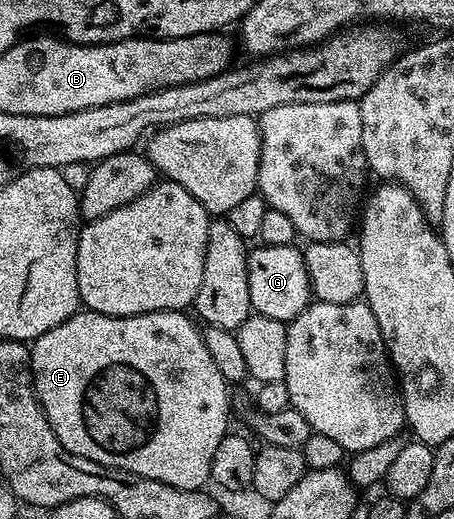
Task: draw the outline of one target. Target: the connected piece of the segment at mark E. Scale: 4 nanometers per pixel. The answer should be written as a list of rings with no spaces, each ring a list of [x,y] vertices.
[[[78,310],[66,322],[54,326],[54,330],[46,330],[37,340],[31,341],[32,354],[32,387],[36,390],[36,401],[42,406],[58,442],[70,454],[78,454],[82,458],[90,458],[102,466],[114,466],[122,470],[130,470],[134,474],[142,474],[146,478],[154,478],[166,482],[170,486],[178,486],[182,490],[203,489],[208,479],[212,478],[214,450],[218,450],[218,442],[229,435],[228,428],[228,391],[230,385],[225,380],[218,362],[206,350],[204,333],[191,315],[179,312],[147,312],[141,316],[103,316],[97,312]]]

